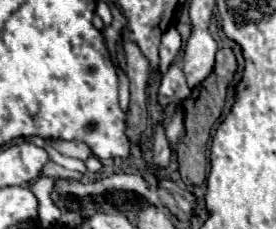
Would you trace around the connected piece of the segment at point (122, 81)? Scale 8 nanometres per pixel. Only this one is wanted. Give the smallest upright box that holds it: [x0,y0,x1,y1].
[119,69,129,111]

